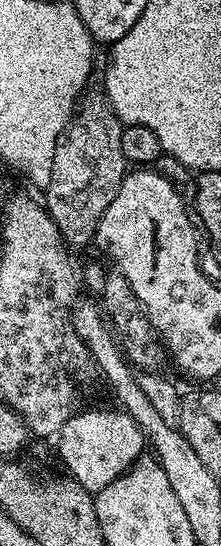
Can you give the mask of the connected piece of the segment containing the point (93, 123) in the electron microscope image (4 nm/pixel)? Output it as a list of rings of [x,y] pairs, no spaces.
[[[100,100],[86,105],[84,109],[81,107],[68,121],[64,135],[54,150],[50,186],[42,192],[43,203],[64,236],[65,244],[73,249],[93,243],[102,214],[110,202],[114,202],[114,194],[118,194],[126,175],[126,161],[122,154],[122,130],[125,125],[116,117],[112,105]]]

